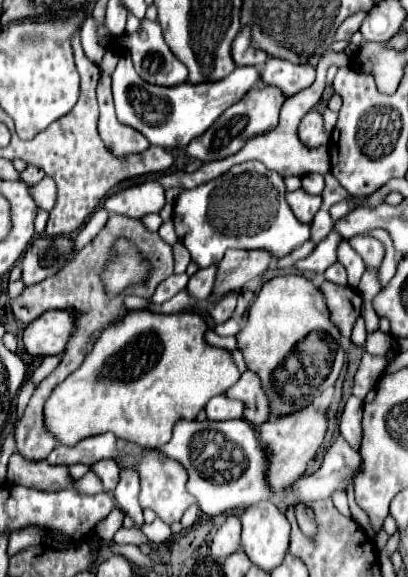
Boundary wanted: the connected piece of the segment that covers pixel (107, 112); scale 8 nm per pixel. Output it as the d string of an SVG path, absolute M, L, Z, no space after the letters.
M100 80L98 82L98 106L100 106L98 134L102 136L106 148L114 156L140 154L150 146L148 140L138 130L132 130L130 126L124 126L116 120L110 80Z

